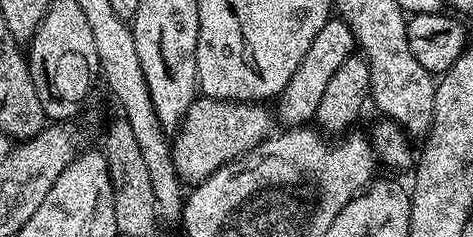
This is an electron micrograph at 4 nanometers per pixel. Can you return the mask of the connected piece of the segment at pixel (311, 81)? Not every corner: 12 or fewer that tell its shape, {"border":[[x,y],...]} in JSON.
{"border":[[340,17],[315,33],[276,100],[276,118],[308,124],[339,65],[354,54]]}

